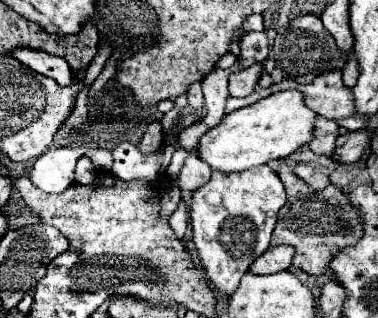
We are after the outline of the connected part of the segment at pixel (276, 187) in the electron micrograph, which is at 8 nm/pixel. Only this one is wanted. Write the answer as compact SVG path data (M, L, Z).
M267 165L223 175L213 171L211 181L193 193L191 225L193 243L205 267L207 279L221 295L229 295L239 285L249 265L267 251L277 213L285 203L285 187Z

